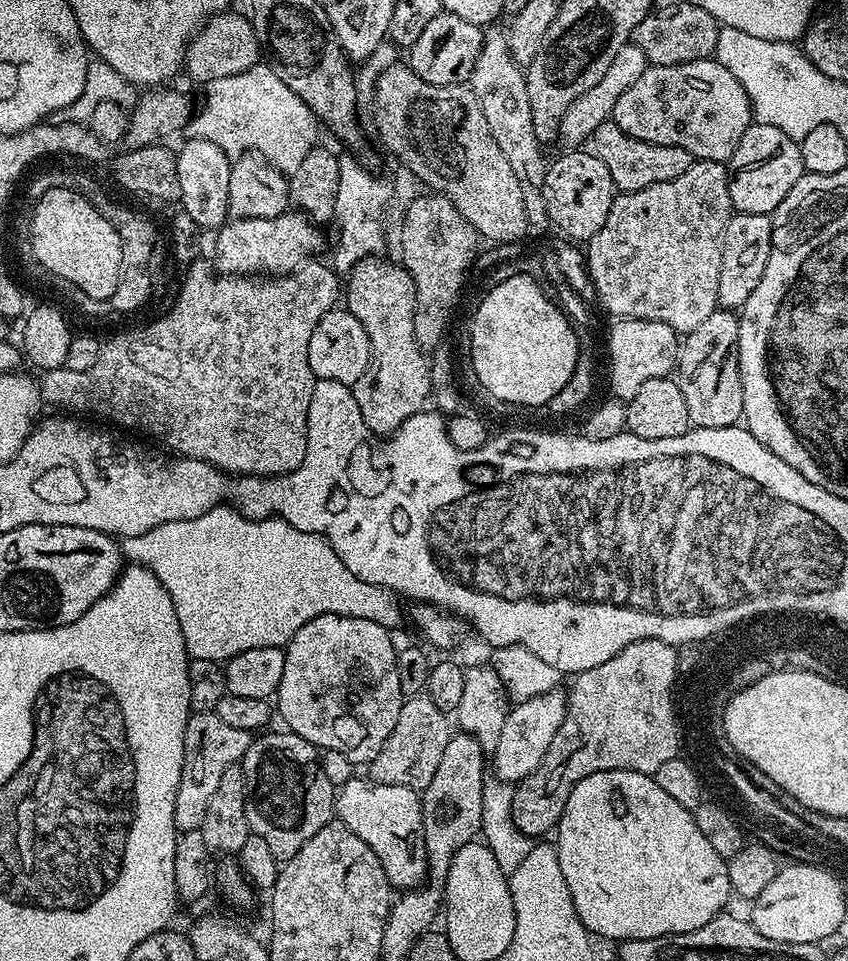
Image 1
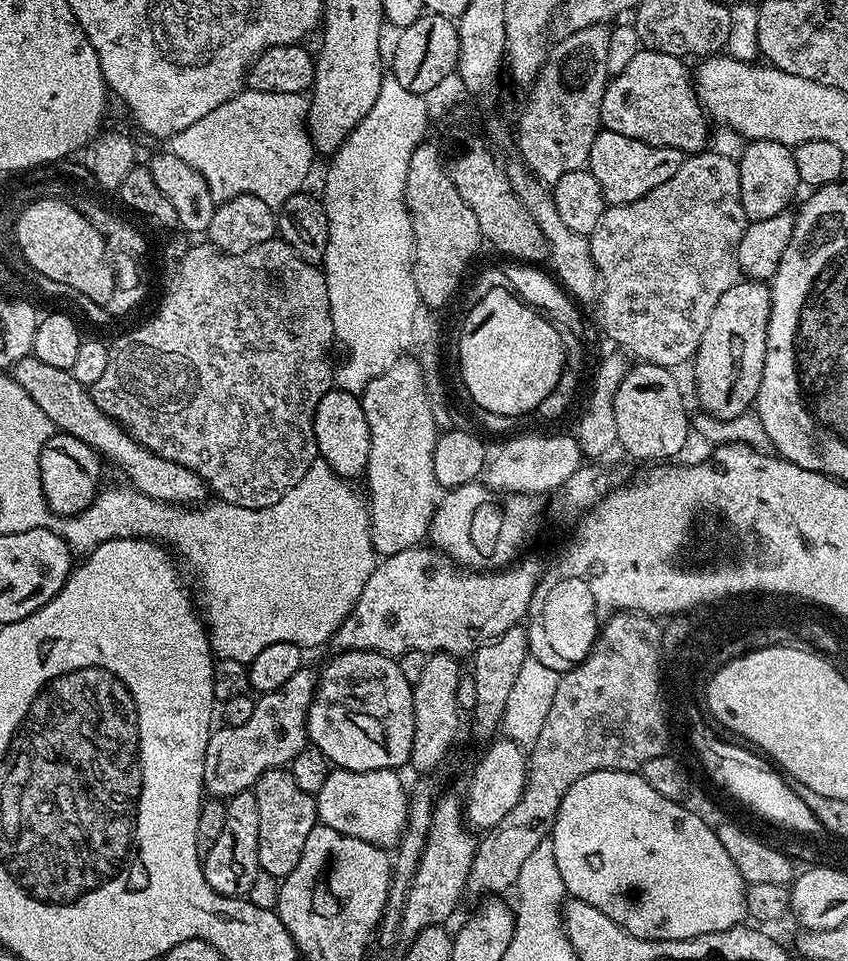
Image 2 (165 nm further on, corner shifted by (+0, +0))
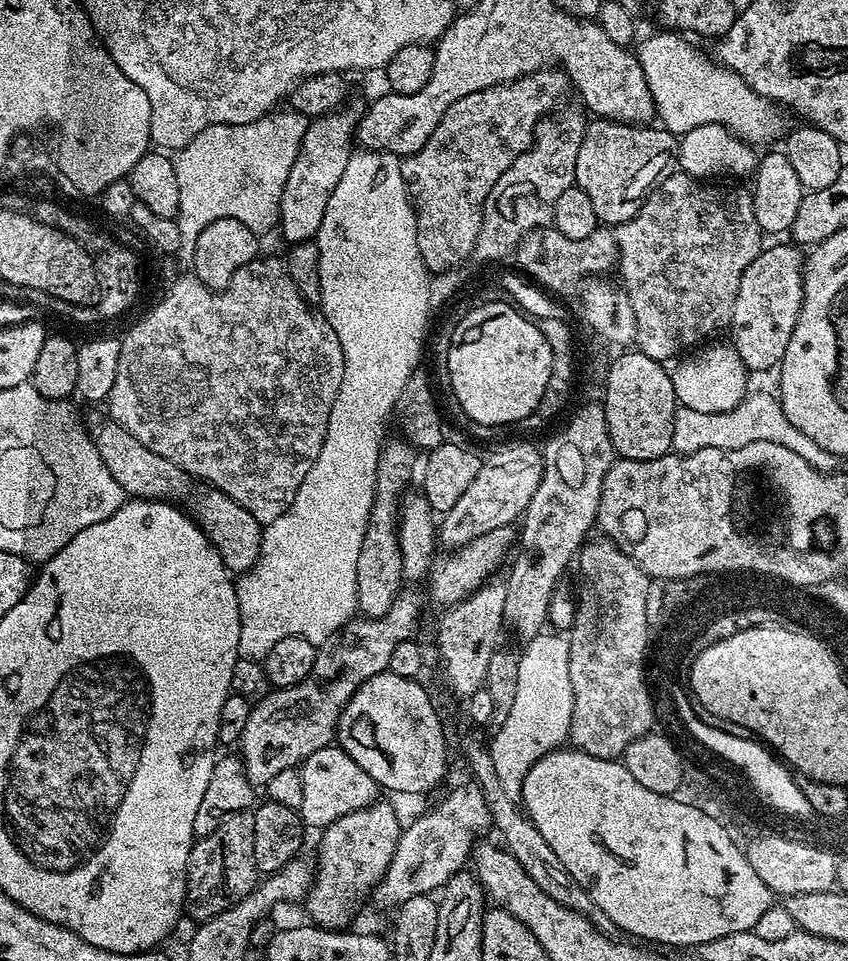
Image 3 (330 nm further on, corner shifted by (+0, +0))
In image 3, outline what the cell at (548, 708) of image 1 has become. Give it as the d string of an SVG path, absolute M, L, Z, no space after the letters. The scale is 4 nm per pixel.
M468 782L468 785L458 785L433 812L418 817L409 828L407 825L401 831L400 841L394 850L394 858L386 870L384 879L379 880L375 888L372 889L370 900L373 900L380 908L395 910L402 902L415 896L439 893L447 880L454 874L458 874L469 863L472 850L481 839L480 832L486 831L491 824L492 815L480 785L475 782Z

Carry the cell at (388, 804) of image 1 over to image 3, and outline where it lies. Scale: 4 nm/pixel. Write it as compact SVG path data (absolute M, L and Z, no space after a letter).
M329 746L322 750L314 750L310 758L299 765L302 778L302 806L299 808L300 819L309 829L323 830L338 818L350 814L354 810L362 810L366 806L377 803L378 786L350 754L346 754L339 746Z

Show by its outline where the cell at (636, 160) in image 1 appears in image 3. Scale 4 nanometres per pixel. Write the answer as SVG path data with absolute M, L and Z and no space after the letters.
M599 118L585 127L582 147L578 150L575 187L586 190L601 225L615 226L634 218L648 193L677 171L679 139L663 126L652 127Z

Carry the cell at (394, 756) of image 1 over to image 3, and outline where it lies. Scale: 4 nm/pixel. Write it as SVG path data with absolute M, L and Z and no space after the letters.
M489 582L465 600L451 605L440 620L440 633L436 636L436 648L440 651L440 664L444 667L444 680L460 695L467 698L474 690L484 687L486 666L490 666L490 654L501 643L500 631L505 631L506 583Z

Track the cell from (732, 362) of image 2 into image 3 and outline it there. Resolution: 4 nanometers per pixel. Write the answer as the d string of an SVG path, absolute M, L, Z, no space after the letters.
M795 243L776 244L773 248L765 247L746 266L742 278L738 282L738 298L734 298L732 322L730 325L730 343L738 350L738 358L742 358L749 373L768 372L779 365L780 359L786 354L786 346L790 346L790 334L794 334L794 326L798 322L800 303L804 301L804 262L805 253Z

